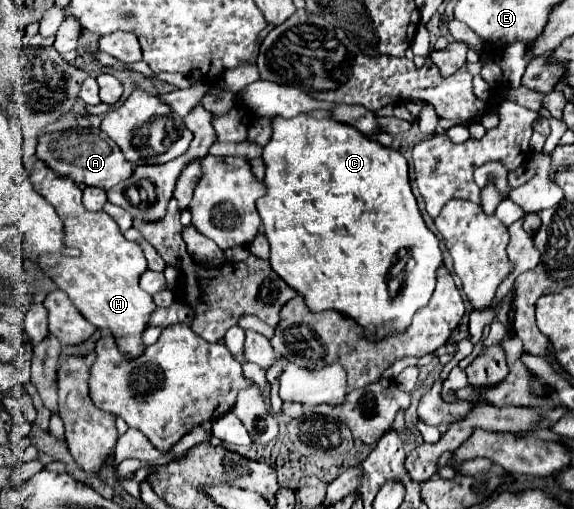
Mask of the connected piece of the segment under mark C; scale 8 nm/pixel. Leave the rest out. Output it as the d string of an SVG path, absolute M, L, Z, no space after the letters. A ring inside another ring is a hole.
M323 109L307 111L307 113L301 113L301 115L291 117L291 119L271 117L271 127L273 127L273 137L265 145L265 153L261 155L261 159L265 161L265 187L267 187L267 191L257 201L257 207L259 207L257 211L263 219L265 235L267 235L269 245L271 245L269 263L271 263L273 271L281 279L285 279L285 283L289 287L293 287L299 295L305 297L305 303L309 305L311 311L337 309L343 315L355 319L361 327L365 327L365 335L369 339L381 339L389 333L403 331L411 323L415 311L429 303L429 299L433 295L433 289L435 289L435 271L437 271L439 263L443 263L441 249L439 249L439 239L427 229L427 225L425 225L425 221L419 213L417 199L411 191L405 157L399 151L391 149L391 147L383 147L381 143L375 143L373 139L359 133L355 127L335 121L329 115L329 111L323 111Z

